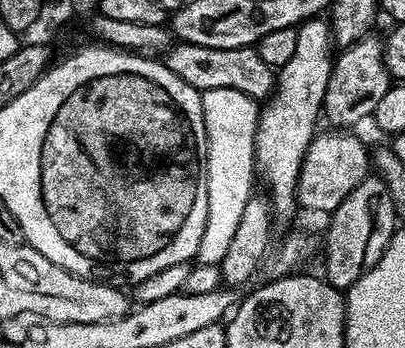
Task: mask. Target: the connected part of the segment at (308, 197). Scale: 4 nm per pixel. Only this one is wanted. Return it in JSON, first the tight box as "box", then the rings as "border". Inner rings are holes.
{"box":[297,130,372,214],"border":[[[350,130],[329,131],[319,131],[315,135],[302,159],[297,190],[299,209],[331,214],[356,186],[364,182],[371,171],[372,156],[368,148],[366,152],[360,137],[353,136],[353,131]]]}

